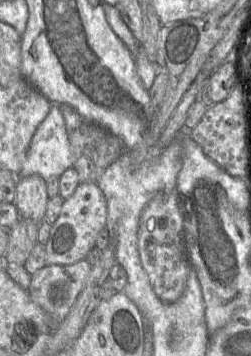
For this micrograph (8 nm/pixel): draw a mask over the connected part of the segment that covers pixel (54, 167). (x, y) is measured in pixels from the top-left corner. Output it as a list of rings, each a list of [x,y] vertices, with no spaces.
[[[52,104],[49,114],[36,129],[18,177],[39,175],[47,181],[54,177],[60,177],[67,169],[72,167],[73,154],[68,139],[65,119],[60,106]]]

